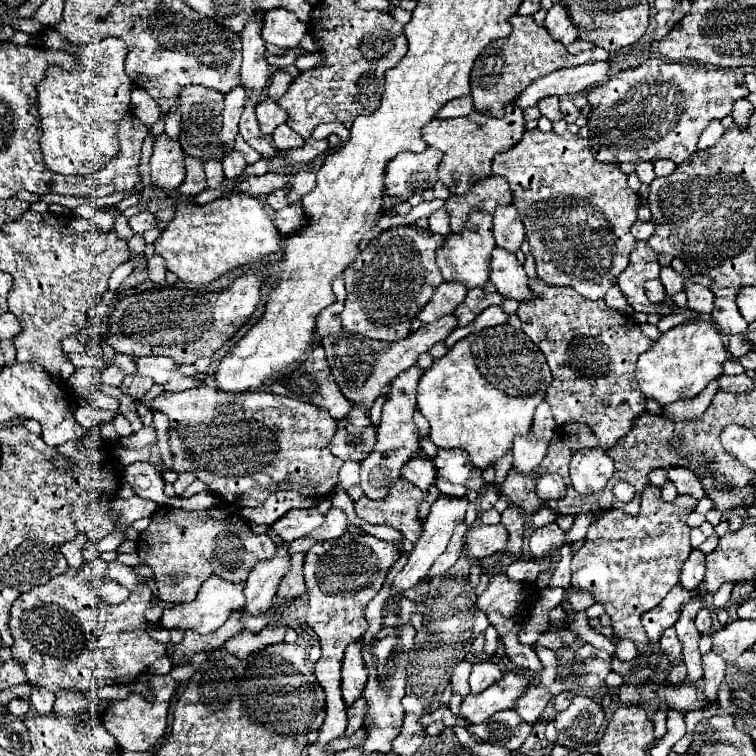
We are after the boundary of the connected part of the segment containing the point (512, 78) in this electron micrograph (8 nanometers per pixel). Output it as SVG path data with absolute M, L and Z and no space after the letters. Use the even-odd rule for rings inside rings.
M513 15L511 25L513 25L511 37L491 41L481 51L481 55L477 57L477 61L473 65L471 97L473 97L473 105L477 111L489 111L491 115L501 117L505 105L513 103L515 97L525 91L525 87L529 87L533 81L537 81L537 77L545 77L557 69L577 67L577 65L587 63L587 61L599 61L599 59L607 61L611 57L601 47L595 47L595 49L579 53L579 55L571 55L565 49L565 45L555 41L553 37L549 37L549 31L545 27L539 27L533 21L533 17Z

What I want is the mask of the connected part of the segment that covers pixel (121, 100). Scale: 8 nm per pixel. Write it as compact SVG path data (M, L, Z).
M47 31L45 33L45 47L71 49L79 55L79 65L75 71L65 73L57 65L51 65L45 81L41 81L37 87L37 91L39 91L37 105L41 107L41 131L43 131L41 151L43 151L45 165L61 175L91 175L91 173L99 171L109 159L113 159L119 153L117 121L125 115L127 109L131 109L129 93L133 89L133 83L125 75L125 67L123 67L123 61L127 55L127 45L125 45L125 41L121 41L117 37L107 37L99 43L71 47L59 35L55 35L53 31Z

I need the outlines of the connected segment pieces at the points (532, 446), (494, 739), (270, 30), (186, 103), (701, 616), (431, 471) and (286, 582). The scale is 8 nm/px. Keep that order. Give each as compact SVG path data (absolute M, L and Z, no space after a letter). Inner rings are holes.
M543 401L535 411L531 431L513 441L513 449L511 449L513 469L525 477L537 475L537 469L547 453L553 433L555 433L555 421L551 415L551 407Z
M513 709L495 713L489 721L485 721L481 725L467 727L467 723L461 723L461 727L465 727L469 733L473 733L479 739L483 739L491 745L505 747L509 751L519 749L531 733L531 725L525 723Z
M273 9L265 13L261 37L265 43L283 47L283 49L297 49L307 25L301 23L291 11L287 9Z
M185 85L179 93L179 111L181 111L181 135L179 143L183 151L197 159L223 159L225 151L217 143L217 135L221 131L221 113L223 113L223 93L217 93L217 89L205 89L201 85Z
M701 609L695 617L696 628L699 629L699 633L711 633L711 627L713 627L713 621L711 621L711 613L709 609Z
M413 457L409 465L405 465L405 469L401 471L403 479L417 485L421 491L427 491L435 483L435 473L437 469L433 465L433 459L429 457Z
M297 553L291 559L291 567L285 573L279 589L277 589L277 597L283 601L291 601L295 597L301 597L305 593L305 581L303 581L303 553Z

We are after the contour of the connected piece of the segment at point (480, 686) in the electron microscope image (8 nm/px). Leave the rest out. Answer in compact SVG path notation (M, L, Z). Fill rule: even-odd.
M479 661L479 663L473 665L473 671L471 671L471 679L469 679L471 691L479 693L479 691L487 689L489 685L497 683L501 677L503 677L503 671L499 669L497 663L493 663L493 661Z

